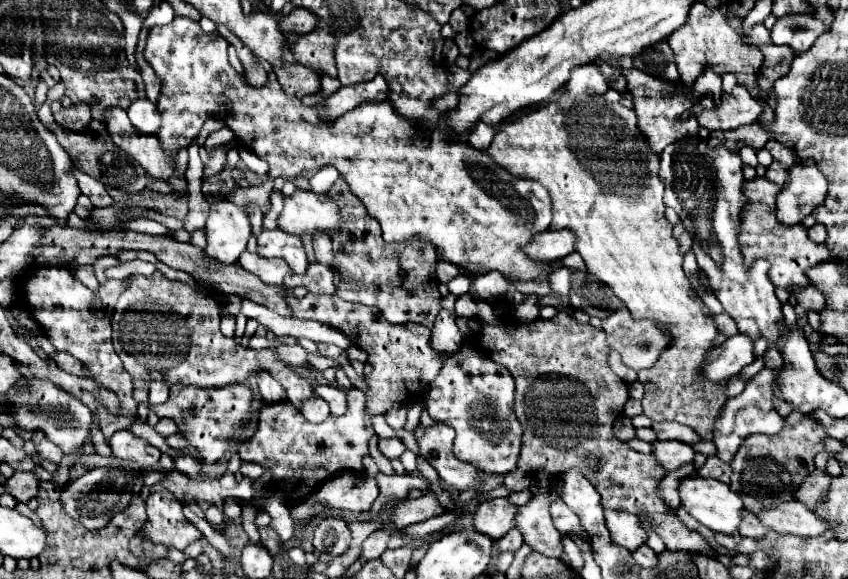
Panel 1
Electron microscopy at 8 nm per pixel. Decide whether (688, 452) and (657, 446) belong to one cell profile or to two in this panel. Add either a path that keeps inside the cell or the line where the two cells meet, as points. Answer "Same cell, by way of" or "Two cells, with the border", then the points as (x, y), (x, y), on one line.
Same cell, by way of (672, 447)

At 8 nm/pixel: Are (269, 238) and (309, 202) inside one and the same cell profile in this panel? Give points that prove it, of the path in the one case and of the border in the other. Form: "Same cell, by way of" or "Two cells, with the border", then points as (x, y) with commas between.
Two cells, with the border (283, 196), (283, 209), (280, 213), (279, 219), (277, 220), (278, 229), (281, 229), (286, 233), (297, 235), (300, 237)

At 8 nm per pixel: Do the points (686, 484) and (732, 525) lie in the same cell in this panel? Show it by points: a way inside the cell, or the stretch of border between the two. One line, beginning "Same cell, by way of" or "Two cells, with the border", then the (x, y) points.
Same cell, by way of (692, 497), (723, 509)

